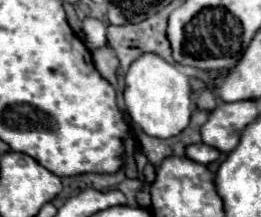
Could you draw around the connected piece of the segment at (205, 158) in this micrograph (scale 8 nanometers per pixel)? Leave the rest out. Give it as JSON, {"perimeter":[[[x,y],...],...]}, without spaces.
{"perimeter":[[[194,144],[194,146],[186,148],[186,156],[200,162],[200,164],[210,164],[218,158],[218,150],[208,144]]]}

